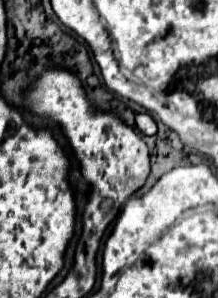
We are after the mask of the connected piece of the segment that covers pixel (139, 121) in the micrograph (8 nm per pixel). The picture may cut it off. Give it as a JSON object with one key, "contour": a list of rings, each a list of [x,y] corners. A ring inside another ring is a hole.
{"contour":[[[136,114],[136,128],[146,134],[146,136],[154,136],[156,134],[156,122],[152,120],[152,116],[148,114]]]}

